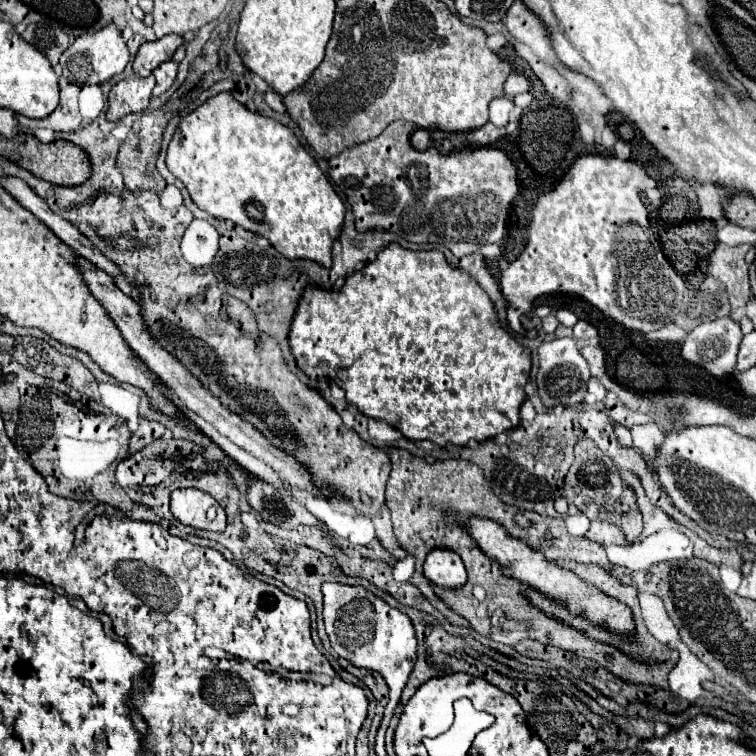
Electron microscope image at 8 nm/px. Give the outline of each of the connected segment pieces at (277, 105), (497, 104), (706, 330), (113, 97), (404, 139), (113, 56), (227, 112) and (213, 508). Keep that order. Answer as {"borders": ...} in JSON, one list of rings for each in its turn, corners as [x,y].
{"borders":[[[[268,90],[268,92],[264,94],[264,98],[266,98],[266,104],[268,104],[272,110],[276,110],[276,112],[280,112],[280,114],[286,114],[286,106],[284,106],[280,94],[276,94],[274,90]]],[[[508,96],[492,100],[490,102],[490,122],[496,126],[508,124],[508,116],[510,116],[512,108],[514,108],[514,102]]],[[[716,318],[698,324],[682,346],[682,358],[708,370],[712,376],[726,376],[734,370],[738,346],[742,342],[740,326],[732,318]]],[[[132,76],[132,78],[120,80],[110,90],[110,98],[108,98],[110,106],[108,106],[106,118],[110,122],[116,122],[128,114],[146,110],[152,98],[152,88],[154,88],[154,76],[148,76],[148,78]]],[[[396,120],[380,136],[328,160],[330,178],[352,206],[356,230],[392,230],[414,244],[446,242],[454,256],[474,254],[482,244],[498,242],[520,190],[510,158],[486,146],[448,154],[438,154],[436,148],[420,152],[410,142],[416,128],[416,124]]],[[[110,24],[98,32],[88,32],[88,34],[78,36],[74,44],[62,54],[60,66],[62,66],[62,76],[68,82],[86,86],[86,84],[102,84],[110,80],[112,76],[122,74],[128,60],[130,60],[130,52],[126,48],[126,42],[122,40],[120,30],[114,24]]],[[[222,92],[182,118],[168,146],[166,164],[170,172],[184,182],[192,202],[200,210],[214,218],[232,220],[236,226],[268,238],[284,258],[312,260],[324,268],[332,268],[332,244],[342,232],[346,208],[316,160],[300,146],[290,128],[250,112],[236,102],[230,92]]],[[[196,488],[174,490],[170,510],[176,520],[192,528],[212,532],[224,532],[226,528],[226,514],[222,506],[212,496]]]]}

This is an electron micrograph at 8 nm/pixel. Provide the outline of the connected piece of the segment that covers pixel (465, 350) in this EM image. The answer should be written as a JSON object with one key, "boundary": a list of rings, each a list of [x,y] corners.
{"boundary":[[[390,244],[384,248],[374,262],[370,262],[364,270],[358,270],[356,274],[348,276],[340,292],[330,292],[330,290],[320,290],[320,288],[308,288],[304,296],[300,298],[296,316],[292,320],[292,330],[290,330],[290,346],[296,356],[298,368],[304,370],[312,380],[320,378],[330,378],[336,380],[344,392],[346,400],[350,404],[356,404],[362,414],[368,418],[376,420],[386,420],[394,428],[398,428],[408,440],[430,440],[438,446],[454,444],[454,446],[466,446],[468,440],[488,440],[494,438],[500,432],[512,430],[520,424],[520,406],[526,398],[524,386],[530,376],[532,368],[532,354],[528,348],[518,344],[498,322],[498,316],[494,312],[494,306],[488,298],[488,294],[478,286],[476,280],[472,280],[466,272],[460,272],[458,268],[450,268],[448,262],[444,260],[444,254],[438,250],[430,252],[412,252],[404,250],[398,244]]]}

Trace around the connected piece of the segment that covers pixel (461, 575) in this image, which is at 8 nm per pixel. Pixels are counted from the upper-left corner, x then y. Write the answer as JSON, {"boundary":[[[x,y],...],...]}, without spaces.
{"boundary":[[[432,550],[424,562],[424,576],[440,588],[462,588],[466,584],[466,568],[452,550]]]}

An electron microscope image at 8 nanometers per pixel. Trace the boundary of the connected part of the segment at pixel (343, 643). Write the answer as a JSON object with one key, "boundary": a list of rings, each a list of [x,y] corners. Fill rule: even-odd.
{"boundary":[[[324,582],[322,594],[326,634],[338,656],[360,668],[380,668],[390,692],[402,692],[416,662],[416,636],[410,618],[362,586]],[[374,602],[378,602],[378,610]]]}

